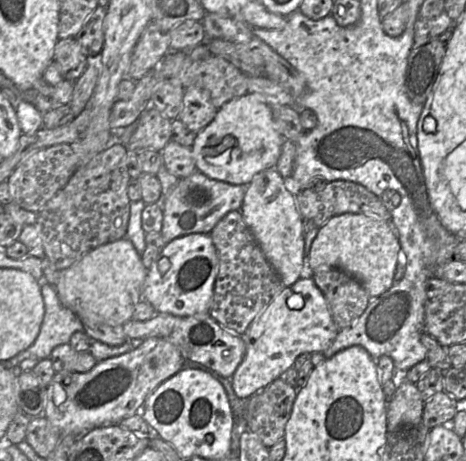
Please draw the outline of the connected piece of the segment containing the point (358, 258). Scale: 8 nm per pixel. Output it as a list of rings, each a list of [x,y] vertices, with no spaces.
[[[344,213],[329,219],[318,231],[309,251],[309,265],[314,272],[332,268],[340,269],[358,280],[370,298],[389,290],[395,283],[394,276],[401,249],[397,234],[390,223],[361,213]]]

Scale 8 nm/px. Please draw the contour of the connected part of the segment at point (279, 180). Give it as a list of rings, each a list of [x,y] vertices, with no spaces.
[[[275,167],[263,170],[253,177],[245,193],[240,213],[284,287],[293,285],[300,279],[303,268],[303,218],[297,210],[294,195],[285,187],[284,179]]]

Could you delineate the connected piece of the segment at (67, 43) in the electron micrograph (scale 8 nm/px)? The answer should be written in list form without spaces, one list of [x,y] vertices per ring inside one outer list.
[[[75,37],[57,41],[54,60],[58,63],[63,78],[74,83],[81,77],[88,64],[88,56]]]

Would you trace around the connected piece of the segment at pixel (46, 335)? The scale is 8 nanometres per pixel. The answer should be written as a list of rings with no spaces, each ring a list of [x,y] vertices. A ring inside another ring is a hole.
[[[41,282],[45,314],[40,332],[31,346],[9,359],[11,367],[19,365],[26,358],[45,359],[51,356],[53,349],[70,343],[70,338],[77,331],[84,331],[84,326],[76,314],[65,307],[55,289],[50,284]]]

